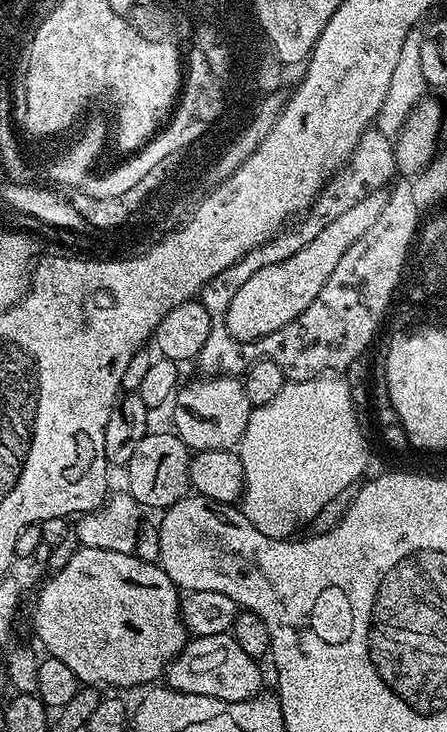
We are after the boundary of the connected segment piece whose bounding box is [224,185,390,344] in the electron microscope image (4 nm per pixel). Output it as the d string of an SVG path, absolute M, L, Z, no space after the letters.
M377 185L360 201L346 209L343 207L335 218L313 235L315 237L312 240L305 241L302 250L252 274L233 294L224 315L225 326L231 336L236 341L248 344L260 340L262 336L269 336L274 330L280 330L282 326L296 320L321 292L338 262L347 257L350 246L384 216L388 196L390 192Z

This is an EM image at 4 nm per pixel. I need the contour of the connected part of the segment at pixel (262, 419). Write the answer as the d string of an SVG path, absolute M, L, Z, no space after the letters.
M336 374L319 376L317 380L293 380L291 382L286 382L282 386L282 390L278 390L278 395L276 395L271 402L266 402L262 406L253 408L250 414L250 422L246 422L246 434L241 438L238 445L240 461L244 467L242 510L246 514L246 518L250 518L250 522L254 522L254 526L258 530L262 530L262 534L266 534L266 538L287 540L295 537L297 533L299 533L296 531L298 531L303 524L311 525L313 521L315 521L316 515L334 498L338 498L338 494L348 492L349 489L365 475L363 472L368 468L368 440L364 437L363 430L360 429L360 420L356 417L356 412L358 412L358 406L352 401L351 383L349 383L347 379L341 378Z

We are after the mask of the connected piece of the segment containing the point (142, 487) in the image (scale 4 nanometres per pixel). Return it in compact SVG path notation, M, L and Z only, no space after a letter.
M149 431L148 436L142 438L141 444L134 450L134 455L130 457L130 462L126 466L126 472L128 472L126 492L145 509L166 509L174 502L181 500L183 496L189 495L190 492L192 483L190 466L193 453L175 431L167 431Z

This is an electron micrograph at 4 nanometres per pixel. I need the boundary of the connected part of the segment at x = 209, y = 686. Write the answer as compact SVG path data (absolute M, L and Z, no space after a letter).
M227 633L192 636L176 659L168 665L167 687L182 694L218 698L222 702L246 702L261 695L264 676L258 660L246 654L235 638Z

